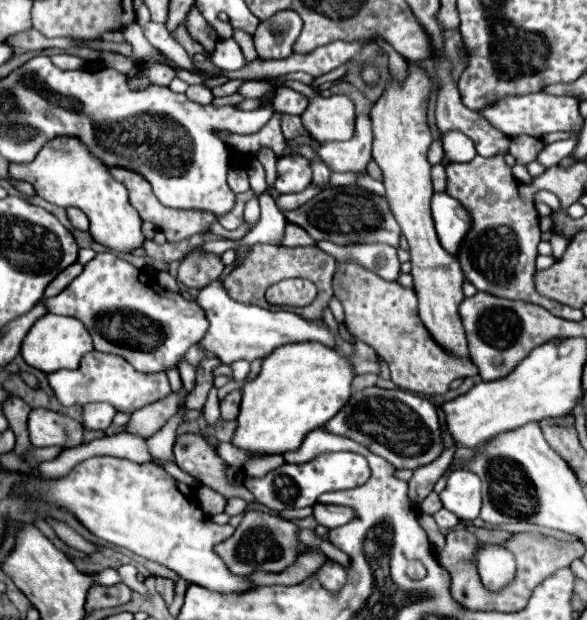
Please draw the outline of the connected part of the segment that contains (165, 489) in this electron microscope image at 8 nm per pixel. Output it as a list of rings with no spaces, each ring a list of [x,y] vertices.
[[[102,455],[78,463],[68,475],[52,481],[40,479],[34,469],[30,479],[24,479],[20,485],[26,493],[42,495],[46,501],[72,511],[98,539],[156,561],[188,583],[222,595],[242,595],[256,587],[248,577],[232,575],[214,551],[218,543],[232,536],[235,528],[210,521],[198,507],[194,495],[182,493],[182,485],[156,463],[134,463]]]

